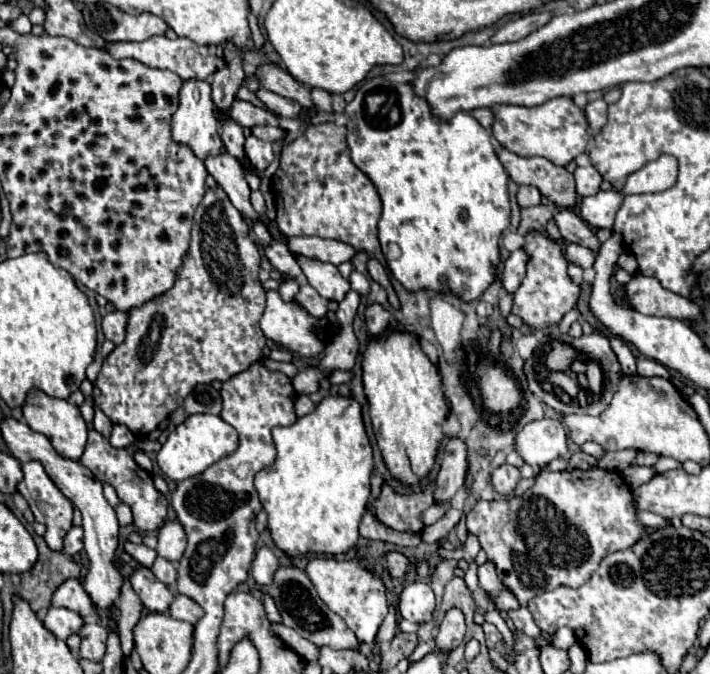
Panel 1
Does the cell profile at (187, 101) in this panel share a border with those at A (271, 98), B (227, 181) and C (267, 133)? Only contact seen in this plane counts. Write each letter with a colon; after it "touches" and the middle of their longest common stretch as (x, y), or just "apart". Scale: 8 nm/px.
A: apart
B: touches (213, 155)
C: apart

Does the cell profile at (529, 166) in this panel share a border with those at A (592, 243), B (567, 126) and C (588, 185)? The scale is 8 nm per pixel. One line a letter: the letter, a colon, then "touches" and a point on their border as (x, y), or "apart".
A: touches (566, 209)
B: touches (534, 156)
C: touches (575, 184)

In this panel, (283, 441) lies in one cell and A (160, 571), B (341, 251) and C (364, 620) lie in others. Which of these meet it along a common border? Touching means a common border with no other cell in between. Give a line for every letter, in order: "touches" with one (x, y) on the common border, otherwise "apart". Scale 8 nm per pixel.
A: apart
B: apart
C: touches (324, 555)

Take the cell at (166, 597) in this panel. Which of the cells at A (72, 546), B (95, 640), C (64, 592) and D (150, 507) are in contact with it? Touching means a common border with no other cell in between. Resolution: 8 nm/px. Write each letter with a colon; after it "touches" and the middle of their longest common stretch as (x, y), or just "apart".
A: apart
B: apart
C: apart
D: apart

